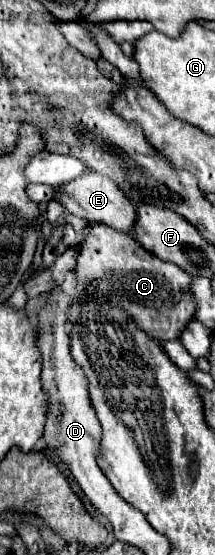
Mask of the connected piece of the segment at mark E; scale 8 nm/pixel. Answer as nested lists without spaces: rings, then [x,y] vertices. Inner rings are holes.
[[[87,171],[85,177],[79,177],[67,185],[63,185],[59,189],[59,193],[55,195],[55,199],[61,201],[69,213],[73,213],[77,217],[85,217],[91,223],[103,223],[103,225],[113,227],[115,231],[123,231],[123,233],[131,233],[135,219],[137,219],[135,205],[119,189],[119,185],[115,181],[111,181],[109,177],[103,177],[95,171]]]

